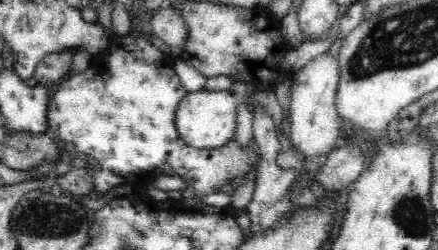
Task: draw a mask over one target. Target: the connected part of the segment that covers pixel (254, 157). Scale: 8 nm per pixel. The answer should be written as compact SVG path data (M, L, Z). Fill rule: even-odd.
M131 29L126 35L113 36L113 43L109 50L105 50L103 54L94 56L85 70L64 81L53 95L53 101L48 108L48 124L61 140L71 142L71 144L75 146L77 153L87 160L85 171L93 177L93 188L95 192L107 193L114 186L118 187L120 185L133 184L146 186L161 175L177 175L183 179L185 188L191 190L194 196L201 198L212 192L232 194L237 187L241 186L247 179L250 179L251 171L255 172L256 166L260 161L259 152L254 147L256 145L255 140L252 141L251 145L243 146L239 144L237 139L233 136L233 138L229 138L229 140L227 140L225 144L221 144L221 146L215 146L215 148L209 149L198 149L190 147L188 144L185 144L183 139L179 138L174 121L175 106L179 98L181 98L187 90L185 90L179 77L177 77L173 70L174 61L175 58L172 57L172 55L161 53L150 41L147 41L145 34L141 33L140 29Z

